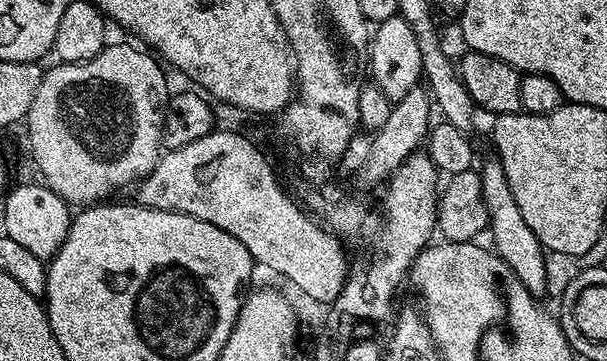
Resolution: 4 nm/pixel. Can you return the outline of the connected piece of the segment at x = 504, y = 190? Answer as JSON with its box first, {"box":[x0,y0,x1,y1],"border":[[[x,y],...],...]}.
{"box":[478,159,548,295],"border":[[[491,159],[478,172],[482,181],[482,195],[488,212],[488,224],[492,233],[491,248],[518,275],[518,279],[534,295],[548,285],[548,261],[544,246],[538,243],[534,231],[526,227],[526,219],[522,219],[522,211],[518,211],[518,203],[514,203],[514,191],[510,191],[510,183],[506,183],[506,171],[499,160]]]}

